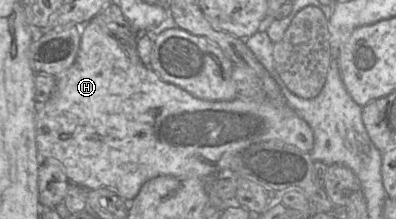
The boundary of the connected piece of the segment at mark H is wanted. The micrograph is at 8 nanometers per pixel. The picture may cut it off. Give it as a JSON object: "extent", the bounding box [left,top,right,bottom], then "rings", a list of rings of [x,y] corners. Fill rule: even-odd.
{"extent":[36,21,314,202],"rings":[[[95,21],[81,26],[80,47],[74,63],[58,77],[56,87],[50,98],[43,104],[37,104],[36,111],[36,145],[41,161],[53,161],[60,165],[68,180],[86,190],[106,189],[113,191],[127,202],[131,202],[141,187],[149,180],[163,175],[181,179],[209,178],[225,175],[230,171],[232,159],[252,144],[270,140],[280,140],[293,145],[299,150],[310,152],[314,145],[312,129],[307,122],[288,104],[273,105],[269,100],[252,101],[235,98],[231,101],[207,101],[196,98],[185,90],[163,81],[149,66],[132,63],[118,45],[116,38],[104,31]]]}

